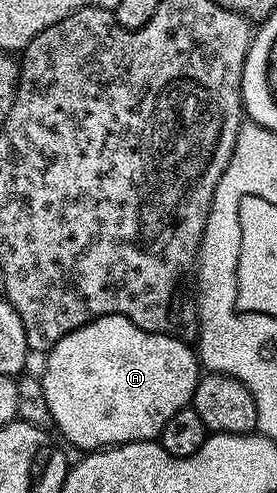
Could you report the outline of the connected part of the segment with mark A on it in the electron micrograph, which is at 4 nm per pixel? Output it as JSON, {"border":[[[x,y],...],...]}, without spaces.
{"border":[[[100,316],[79,326],[79,330],[71,330],[55,342],[44,360],[45,369],[40,369],[39,375],[51,418],[56,431],[65,435],[64,443],[78,450],[100,450],[136,440],[156,441],[167,421],[192,405],[199,379],[199,357],[190,345],[188,348],[173,334],[143,330],[125,316]]]}

